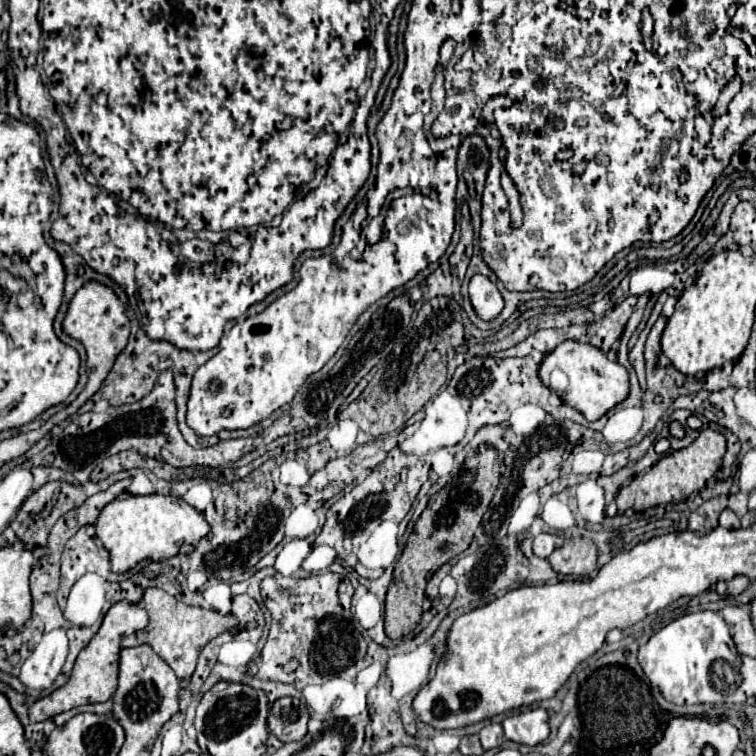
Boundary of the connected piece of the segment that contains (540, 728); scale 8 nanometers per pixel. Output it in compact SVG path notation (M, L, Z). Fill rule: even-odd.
M542 707L508 715L502 721L502 727L504 727L506 739L520 745L538 745L550 735L548 713Z

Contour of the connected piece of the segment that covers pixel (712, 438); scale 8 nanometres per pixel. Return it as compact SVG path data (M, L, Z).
M714 429L700 431L700 435L694 443L690 443L688 447L684 447L680 451L674 451L674 453L662 457L646 475L634 477L630 485L622 487L618 497L616 497L618 511L620 513L624 513L628 509L644 511L644 509L654 507L654 505L678 503L684 497L688 497L690 493L704 489L706 481L720 469L724 453L726 453L726 439L722 433L718 433Z

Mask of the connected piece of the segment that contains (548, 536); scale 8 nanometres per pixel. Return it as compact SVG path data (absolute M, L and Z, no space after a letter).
M542 533L542 535L534 537L532 549L534 549L534 553L536 553L538 557L548 557L548 555L550 555L554 549L558 549L562 543L564 543L564 539L562 539L560 535L556 535L556 533Z

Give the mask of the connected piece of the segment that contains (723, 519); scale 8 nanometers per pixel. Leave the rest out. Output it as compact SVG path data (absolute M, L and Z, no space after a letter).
M724 509L724 511L720 513L720 527L724 527L724 529L738 529L738 527L740 527L740 519L736 517L734 511Z

